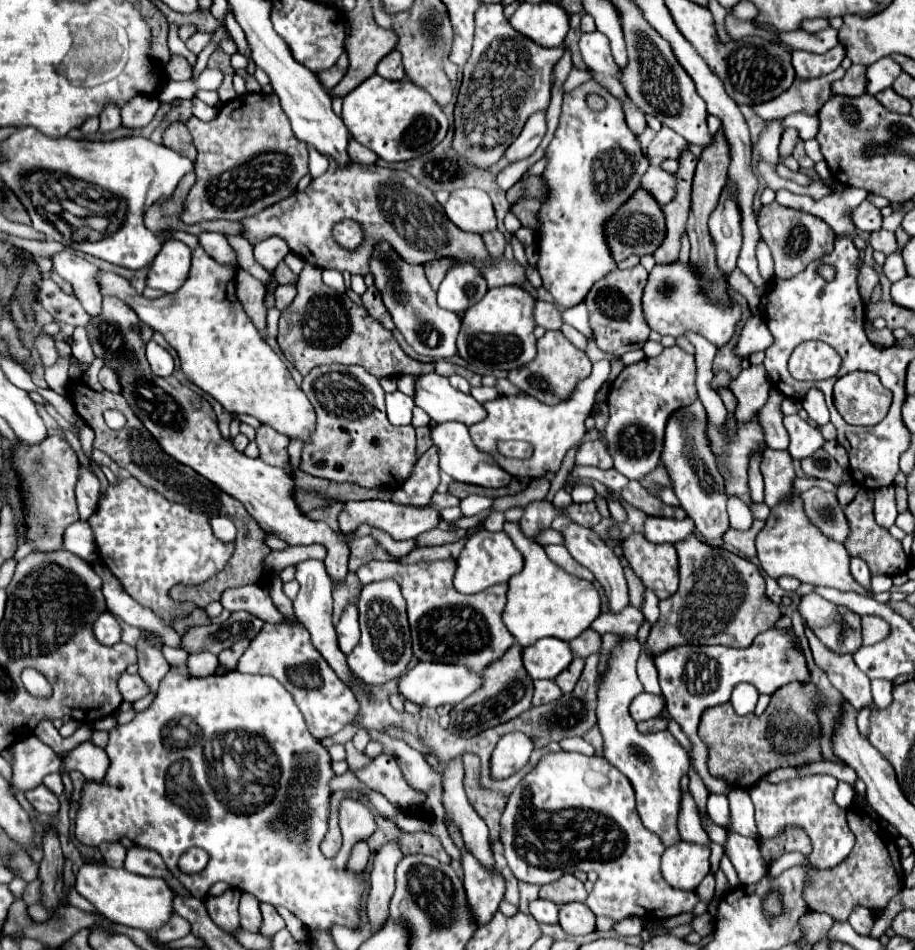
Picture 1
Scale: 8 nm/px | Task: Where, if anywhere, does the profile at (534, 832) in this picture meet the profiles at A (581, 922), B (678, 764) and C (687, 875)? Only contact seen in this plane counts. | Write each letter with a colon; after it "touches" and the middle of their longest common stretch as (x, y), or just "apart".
A: touches (590, 908)
B: touches (635, 801)
C: touches (666, 881)

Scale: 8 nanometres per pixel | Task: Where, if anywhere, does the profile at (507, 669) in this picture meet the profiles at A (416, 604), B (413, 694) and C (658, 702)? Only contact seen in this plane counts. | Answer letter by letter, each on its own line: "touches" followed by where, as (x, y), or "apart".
A: touches (497, 658)
B: touches (472, 691)
C: apart

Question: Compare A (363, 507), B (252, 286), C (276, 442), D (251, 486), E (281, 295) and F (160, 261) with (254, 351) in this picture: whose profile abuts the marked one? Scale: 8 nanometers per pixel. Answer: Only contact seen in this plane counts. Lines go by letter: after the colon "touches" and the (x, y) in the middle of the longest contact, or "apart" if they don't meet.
A: apart
B: touches (243, 307)
C: touches (276, 430)
D: touches (126, 304)
E: apart
F: touches (186, 277)

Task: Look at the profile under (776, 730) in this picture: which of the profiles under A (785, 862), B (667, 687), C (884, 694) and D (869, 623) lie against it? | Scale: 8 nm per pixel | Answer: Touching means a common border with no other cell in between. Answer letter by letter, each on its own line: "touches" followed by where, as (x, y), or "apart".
A: apart
B: touches (708, 745)
C: apart
D: apart

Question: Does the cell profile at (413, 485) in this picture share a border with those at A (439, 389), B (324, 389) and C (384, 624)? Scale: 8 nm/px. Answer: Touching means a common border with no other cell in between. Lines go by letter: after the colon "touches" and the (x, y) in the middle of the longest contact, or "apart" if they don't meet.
A: apart
B: touches (409, 476)
C: apart

